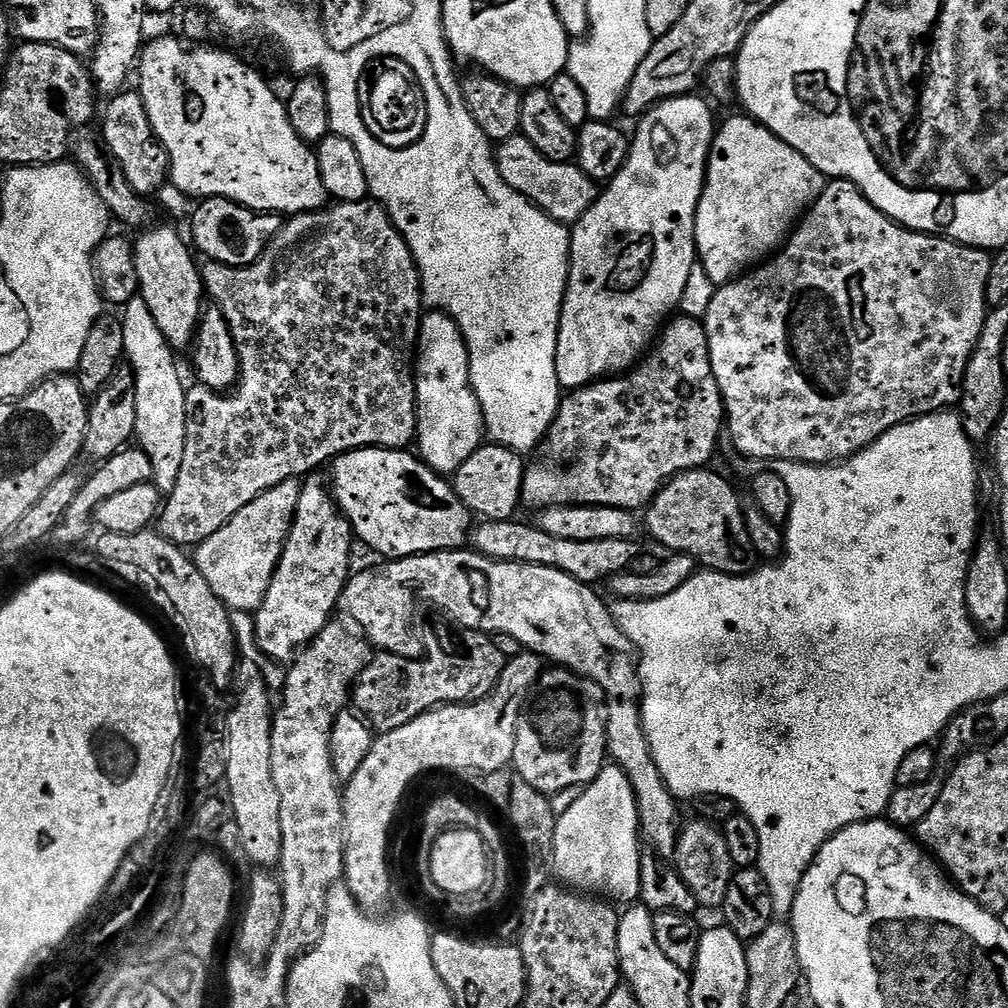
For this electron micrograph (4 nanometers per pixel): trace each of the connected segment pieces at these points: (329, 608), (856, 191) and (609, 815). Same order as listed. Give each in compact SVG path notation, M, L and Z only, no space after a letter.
M312 474L300 484L298 506L280 555L278 566L272 575L266 596L260 608L256 609L254 619L256 622L256 641L261 653L269 661L291 661L301 650L311 644L314 637L330 622L331 614L341 603L344 595L344 586L348 582L350 567L348 568L348 555L354 545L352 525L341 514L332 498L329 485L320 477Z
M832 178L822 194L792 229L786 243L759 266L739 275L728 284L719 285L702 321L708 339L714 378L724 399L726 436L744 456L752 460L791 460L801 464L835 464L869 448L891 428L897 428L917 416L943 412L959 405L968 359L974 354L978 334L982 334L984 317L990 309L986 302L986 278L990 278L992 256L985 249L958 244L943 236L913 232L897 224L885 212L879 212L860 189L848 180Z
M615 766L604 767L598 778L577 796L580 797L565 812L559 813L556 822L550 861L555 879L557 876L560 879L557 881L584 894L595 894L612 902L621 900L624 906L639 901L640 819L634 792L624 771Z

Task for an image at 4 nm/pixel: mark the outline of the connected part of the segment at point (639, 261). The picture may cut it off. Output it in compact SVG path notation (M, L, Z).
M676 96L644 113L637 123L641 124L636 136L634 132L631 137L622 170L607 181L608 189L597 195L590 210L571 229L572 255L556 347L556 373L562 386L586 388L613 374L627 373L649 351L666 321L679 309L690 270L698 264L696 208L704 189L702 170L707 169L708 152L718 127L717 121L712 121L709 101L698 97Z

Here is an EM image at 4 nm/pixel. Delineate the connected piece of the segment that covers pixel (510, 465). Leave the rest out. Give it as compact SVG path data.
M485 443L454 473L454 487L460 501L468 507L473 517L481 521L511 520L517 515L516 507L521 507L522 482L526 460L513 448L503 448L500 444Z

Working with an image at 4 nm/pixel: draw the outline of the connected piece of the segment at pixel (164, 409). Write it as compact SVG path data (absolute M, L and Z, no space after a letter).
M137 295L130 303L123 305L124 355L136 374L136 401L138 422L135 443L146 454L152 467L152 480L161 494L174 490L178 470L186 459L186 383L176 369L177 353L166 342L150 306Z

